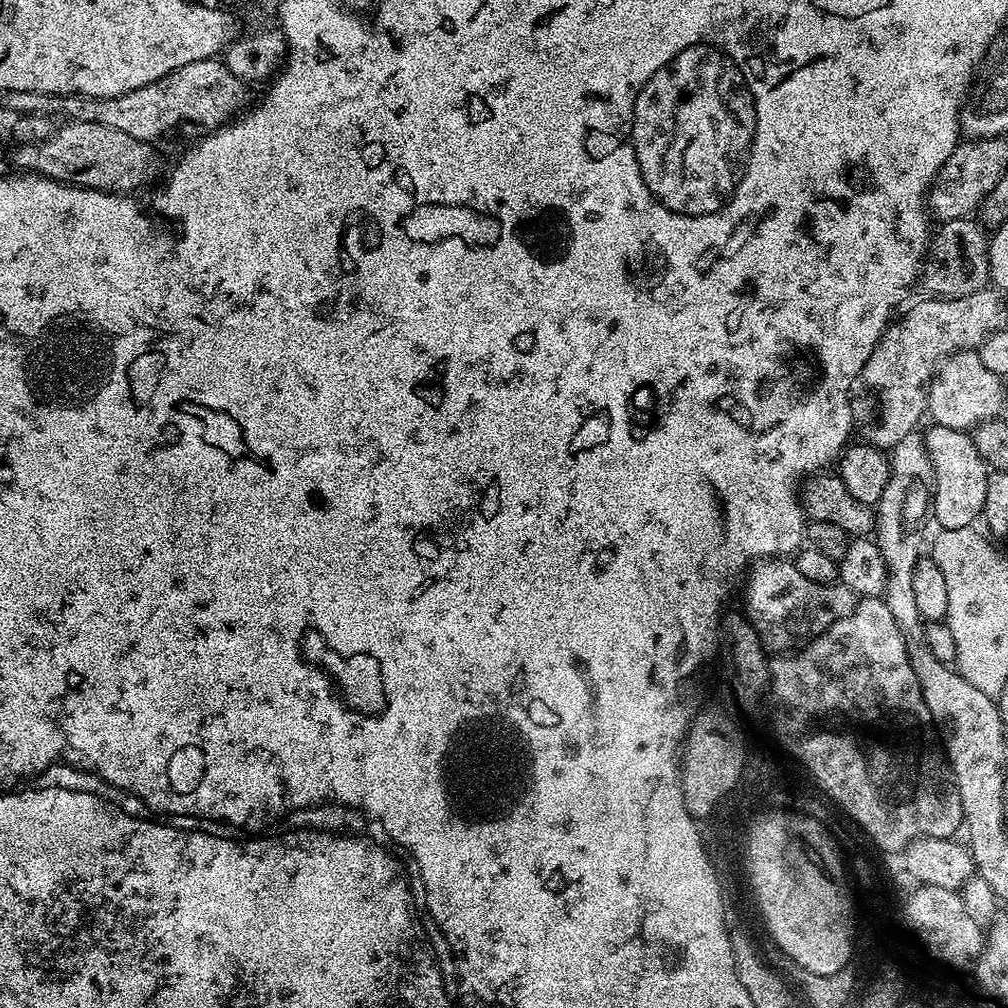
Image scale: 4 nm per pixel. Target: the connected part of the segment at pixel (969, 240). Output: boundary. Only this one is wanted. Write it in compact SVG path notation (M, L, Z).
M965 218L963 220L946 220L939 225L940 229L935 229L931 237L927 257L920 269L918 277L919 287L924 287L929 297L941 300L953 300L954 298L966 298L966 294L974 294L987 289L990 284L988 275L988 246L990 243L989 233L979 223L975 224L975 219Z

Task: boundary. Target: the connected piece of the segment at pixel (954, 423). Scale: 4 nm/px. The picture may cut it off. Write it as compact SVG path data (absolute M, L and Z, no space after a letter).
M961 350L953 352L941 363L937 373L928 385L929 417L947 428L971 430L985 420L995 420L1004 408L1005 381L982 366L979 351Z

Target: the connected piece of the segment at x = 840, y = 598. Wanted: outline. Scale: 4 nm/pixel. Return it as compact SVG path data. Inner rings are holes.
M765 558L762 560L757 560L747 569L746 579L742 584L742 592L744 588L744 608L742 607L743 615L748 619L748 621L754 626L754 630L758 634L758 638L762 643L764 643L765 649L772 654L784 654L789 650L799 649L801 646L808 643L808 641L814 639L816 636L822 635L825 630L834 622L838 622L838 618L846 618L846 614L850 614L854 610L858 597L852 593L845 584L839 582L831 584L819 584L818 582L812 582L805 575L800 574L795 568L792 562L789 562L784 558Z

